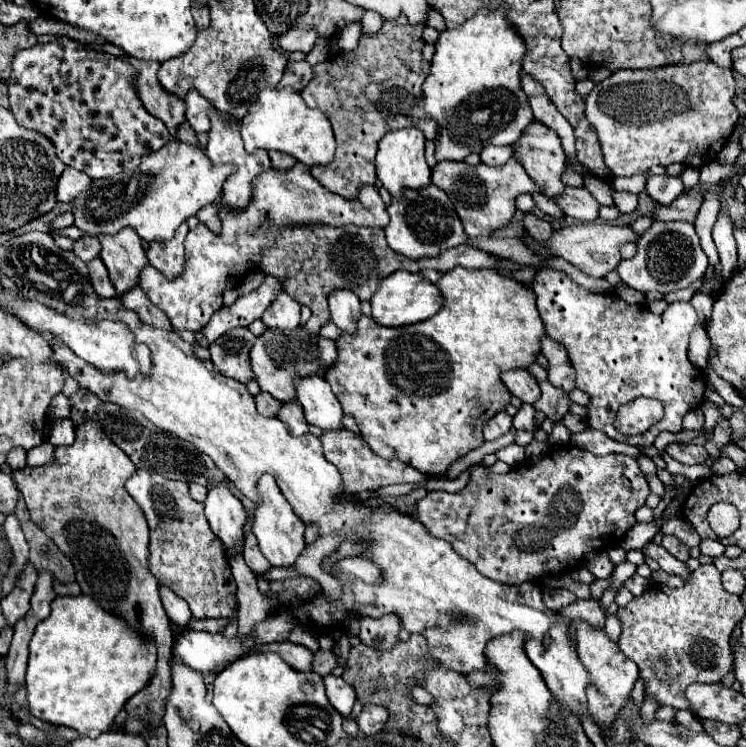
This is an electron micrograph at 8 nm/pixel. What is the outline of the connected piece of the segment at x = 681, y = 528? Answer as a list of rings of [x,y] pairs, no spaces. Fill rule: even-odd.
[[[667,519],[667,521],[663,523],[661,531],[663,531],[665,535],[667,535],[667,533],[675,535],[679,541],[685,541],[685,545],[687,545],[689,549],[693,549],[693,547],[697,547],[697,545],[701,543],[701,537],[695,533],[695,529],[693,529],[685,519]]]

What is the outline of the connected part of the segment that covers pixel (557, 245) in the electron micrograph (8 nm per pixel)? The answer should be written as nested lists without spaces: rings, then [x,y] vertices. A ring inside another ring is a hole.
[[[583,223],[573,227],[557,229],[549,241],[549,251],[555,257],[563,257],[571,265],[579,267],[583,273],[593,277],[605,277],[609,271],[617,269],[621,261],[621,245],[639,243],[641,233],[635,233],[629,225],[611,225],[611,223]]]

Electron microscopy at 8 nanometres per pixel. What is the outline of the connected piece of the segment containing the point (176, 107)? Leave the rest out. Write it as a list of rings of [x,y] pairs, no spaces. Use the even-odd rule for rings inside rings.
[[[119,57],[119,59],[123,59],[123,61],[135,65],[139,71],[143,71],[143,73],[139,73],[139,75],[133,79],[133,87],[135,87],[139,99],[143,101],[143,107],[145,107],[153,117],[161,119],[161,121],[167,125],[171,137],[175,137],[177,125],[185,121],[185,105],[183,105],[183,101],[181,101],[175,93],[169,93],[169,91],[165,91],[165,89],[161,87],[161,83],[159,83],[159,79],[157,79],[159,63],[155,63],[155,61],[145,63],[145,61],[143,61],[143,65],[141,65],[139,61],[129,59],[129,57]]]

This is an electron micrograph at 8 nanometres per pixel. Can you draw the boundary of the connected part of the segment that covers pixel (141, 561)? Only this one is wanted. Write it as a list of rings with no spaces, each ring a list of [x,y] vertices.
[[[83,423],[75,431],[77,439],[69,447],[55,447],[55,461],[51,465],[43,467],[23,467],[13,471],[13,479],[27,503],[27,509],[31,513],[31,521],[43,529],[43,533],[53,539],[53,543],[71,557],[75,569],[77,569],[77,583],[81,585],[81,591],[85,595],[91,595],[105,611],[111,611],[115,617],[123,619],[129,627],[133,627],[143,639],[153,641],[157,647],[157,669],[151,677],[151,681],[141,689],[137,695],[133,695],[125,709],[129,715],[143,717],[149,727],[157,729],[161,723],[161,717],[165,713],[165,701],[171,693],[171,665],[169,659],[173,643],[175,643],[175,631],[171,621],[167,619],[167,613],[163,609],[161,597],[159,597],[159,583],[151,575],[147,561],[149,561],[149,525],[145,521],[145,515],[141,513],[139,505],[131,499],[131,495],[125,491],[125,481],[135,473],[135,465],[131,459],[103,433],[103,429],[95,423]]]

